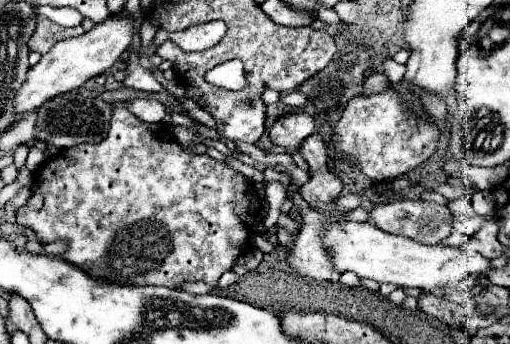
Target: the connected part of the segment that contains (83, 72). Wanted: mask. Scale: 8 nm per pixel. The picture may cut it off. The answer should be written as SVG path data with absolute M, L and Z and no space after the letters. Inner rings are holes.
M110 16L108 20L104 20L104 24L94 26L90 32L84 32L82 36L66 38L54 44L54 48L48 54L44 54L36 66L28 70L26 84L22 84L20 90L16 92L16 116L40 108L46 100L58 94L76 90L90 78L108 70L130 46L132 36L134 36L134 22L130 18Z

